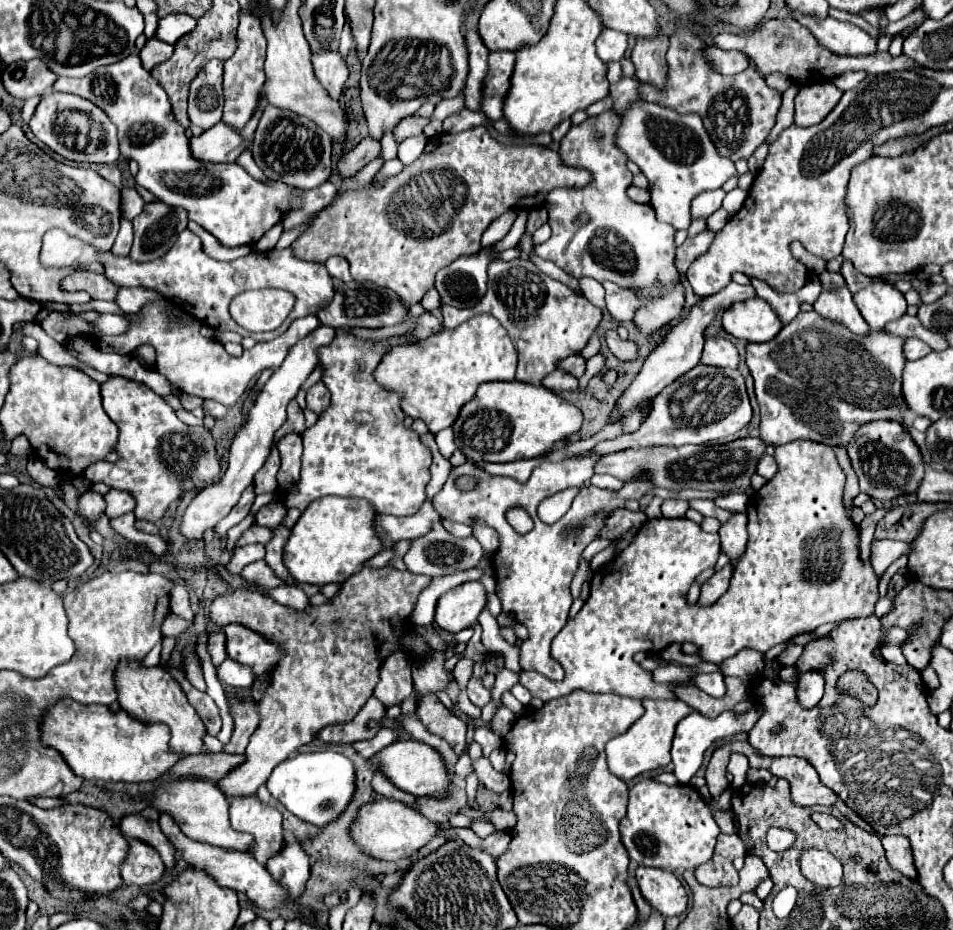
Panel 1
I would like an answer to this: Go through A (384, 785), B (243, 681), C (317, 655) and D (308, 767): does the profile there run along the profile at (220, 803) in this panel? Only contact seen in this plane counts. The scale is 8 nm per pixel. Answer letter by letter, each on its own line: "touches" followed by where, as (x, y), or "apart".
A: apart
B: apart
C: touches (223, 792)
D: apart

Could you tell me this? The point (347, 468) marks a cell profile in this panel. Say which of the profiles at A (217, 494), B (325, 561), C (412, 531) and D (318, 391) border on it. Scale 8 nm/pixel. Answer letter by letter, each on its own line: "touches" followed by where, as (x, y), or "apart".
A: touches (324, 345)
B: touches (344, 497)
C: touches (404, 515)
D: touches (330, 396)

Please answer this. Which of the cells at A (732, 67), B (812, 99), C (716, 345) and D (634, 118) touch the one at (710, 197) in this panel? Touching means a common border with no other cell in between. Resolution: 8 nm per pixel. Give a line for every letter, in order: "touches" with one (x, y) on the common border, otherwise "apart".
A: apart
B: apart
C: apart
D: touches (697, 195)

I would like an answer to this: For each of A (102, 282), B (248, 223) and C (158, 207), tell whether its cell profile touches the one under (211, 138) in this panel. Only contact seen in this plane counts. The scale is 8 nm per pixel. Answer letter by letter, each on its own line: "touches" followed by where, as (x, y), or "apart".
A: apart
B: touches (203, 160)
C: apart

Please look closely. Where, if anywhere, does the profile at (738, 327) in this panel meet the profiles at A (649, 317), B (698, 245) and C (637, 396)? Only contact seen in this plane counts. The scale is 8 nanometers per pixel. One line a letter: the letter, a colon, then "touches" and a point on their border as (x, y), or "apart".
A: apart
B: apart
C: touches (739, 301)

